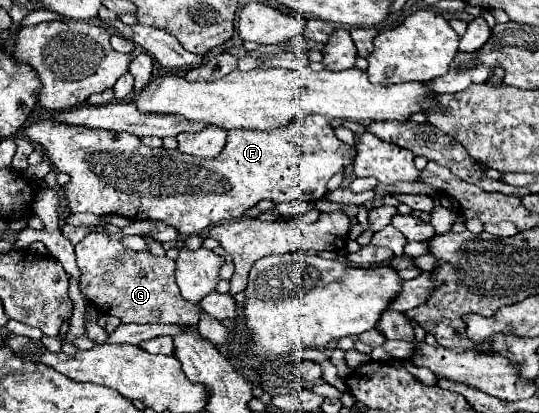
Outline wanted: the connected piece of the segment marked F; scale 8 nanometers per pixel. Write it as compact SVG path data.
M310 115L306 119L290 123L288 127L268 131L232 129L228 131L228 141L222 153L214 159L188 157L176 149L164 147L152 149L142 145L142 141L132 133L72 127L52 121L36 121L28 125L24 133L30 141L44 147L44 153L48 153L48 159L52 161L56 171L70 175L70 183L62 191L72 213L122 215L132 221L160 219L176 227L182 235L200 233L220 221L240 219L250 207L254 207L262 199L270 199L274 203L294 199L320 201L328 193L326 185L330 177L350 165L350 159L356 155L356 149L342 143L334 135L332 125L320 115Z

